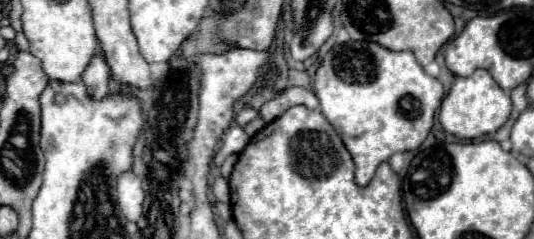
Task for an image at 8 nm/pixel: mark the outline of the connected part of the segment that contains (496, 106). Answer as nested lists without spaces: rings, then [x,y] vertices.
[[[475,70],[471,76],[455,80],[449,94],[443,98],[439,110],[439,122],[445,132],[461,140],[473,140],[497,132],[507,122],[509,114],[511,114],[509,94],[497,86],[497,82],[491,78],[487,70]]]

